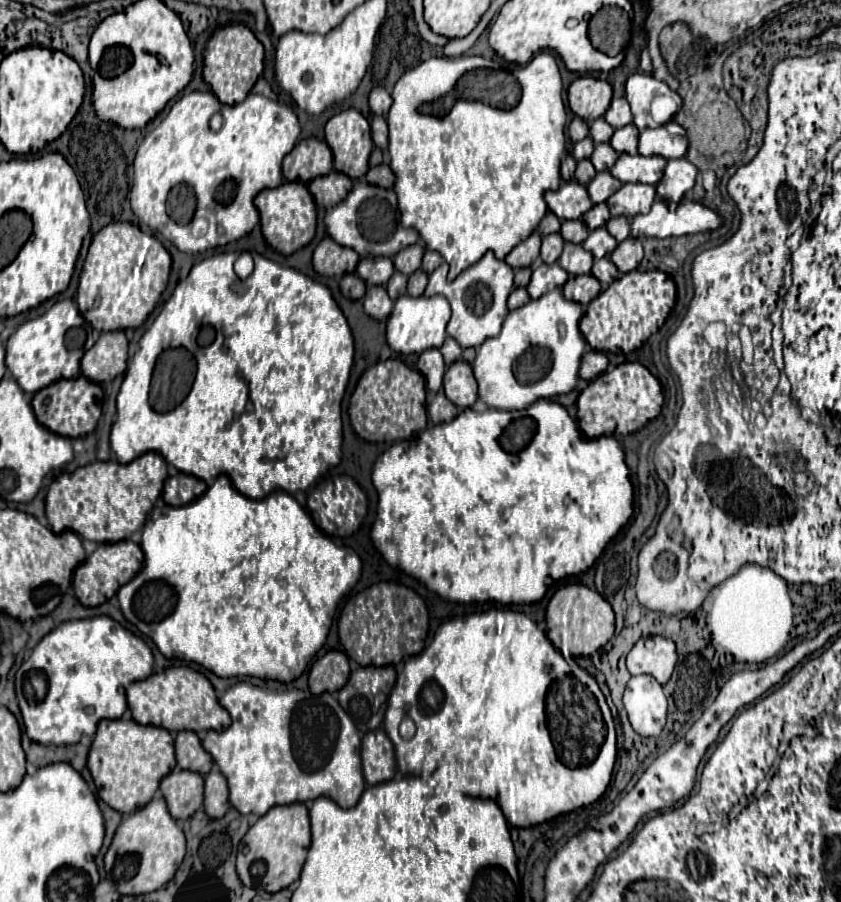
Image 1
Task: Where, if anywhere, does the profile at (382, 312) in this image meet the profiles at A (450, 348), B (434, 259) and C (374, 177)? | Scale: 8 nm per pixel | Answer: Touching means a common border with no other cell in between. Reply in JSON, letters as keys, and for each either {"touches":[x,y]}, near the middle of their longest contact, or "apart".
{"A":"apart","B":"apart","C":"apart"}

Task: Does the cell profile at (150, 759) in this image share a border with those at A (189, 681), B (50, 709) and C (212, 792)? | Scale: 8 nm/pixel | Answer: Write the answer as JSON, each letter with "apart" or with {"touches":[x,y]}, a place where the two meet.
{"A":{"touches":[153,725]},"B":{"touches":[101,720]},"C":"apart"}

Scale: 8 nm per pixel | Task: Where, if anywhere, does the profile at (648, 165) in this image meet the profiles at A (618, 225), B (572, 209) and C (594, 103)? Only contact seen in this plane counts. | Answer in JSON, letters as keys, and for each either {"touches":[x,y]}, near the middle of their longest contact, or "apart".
{"A":"apart","B":"apart","C":"apart"}

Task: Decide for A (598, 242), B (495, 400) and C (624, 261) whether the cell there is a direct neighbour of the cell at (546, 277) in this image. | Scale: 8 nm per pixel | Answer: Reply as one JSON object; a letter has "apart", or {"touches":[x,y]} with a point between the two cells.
{"A":"apart","B":{"touches":[546,293]},"C":"apart"}

